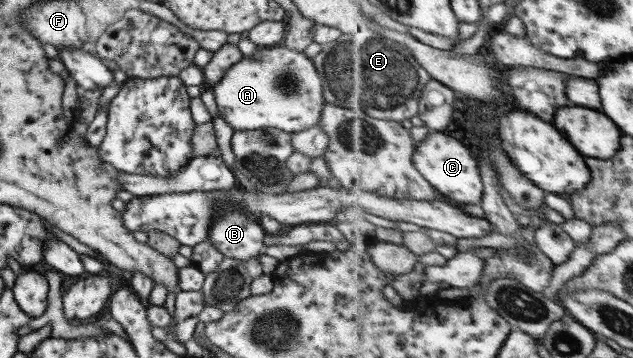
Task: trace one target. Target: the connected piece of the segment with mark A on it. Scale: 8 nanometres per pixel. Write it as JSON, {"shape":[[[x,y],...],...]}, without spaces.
{"shape":[[[284,45],[259,47],[252,56],[233,64],[221,81],[212,86],[220,117],[233,131],[265,130],[267,127],[293,134],[318,125],[324,105],[324,80],[312,59]]]}

